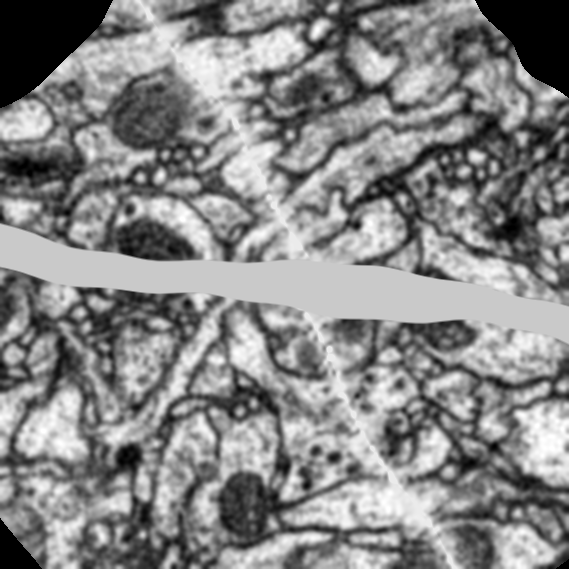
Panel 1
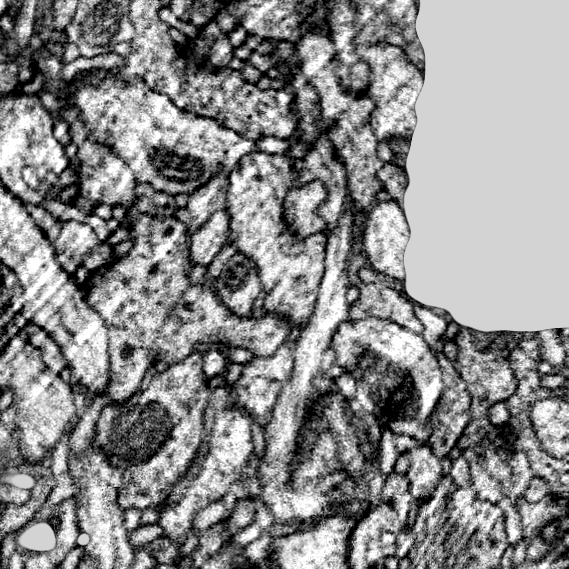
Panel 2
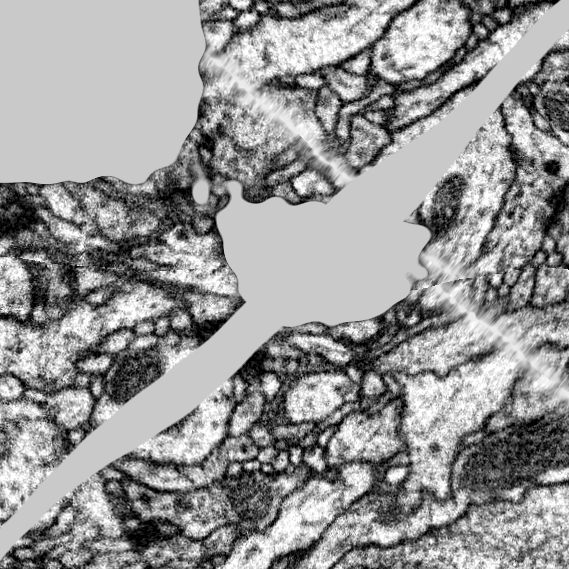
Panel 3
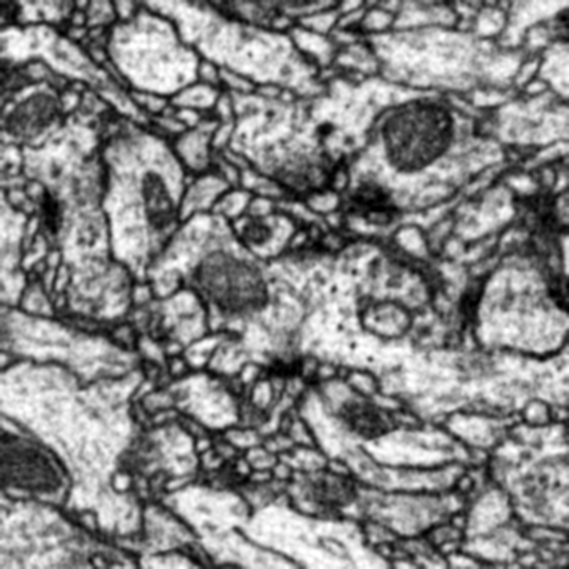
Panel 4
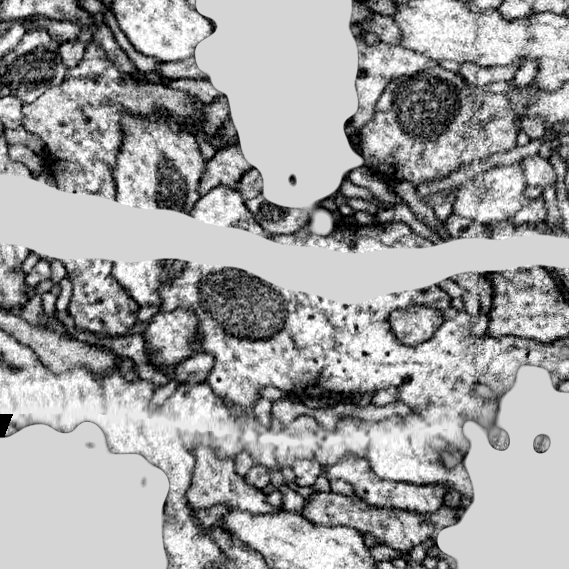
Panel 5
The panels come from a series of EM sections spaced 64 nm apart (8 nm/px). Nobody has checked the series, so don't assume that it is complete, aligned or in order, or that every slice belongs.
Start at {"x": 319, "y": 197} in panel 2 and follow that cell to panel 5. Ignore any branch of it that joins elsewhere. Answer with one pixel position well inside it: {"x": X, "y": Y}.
{"x": 174, "y": 337}

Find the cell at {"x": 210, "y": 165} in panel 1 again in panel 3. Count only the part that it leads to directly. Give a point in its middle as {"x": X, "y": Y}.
{"x": 261, "y": 436}

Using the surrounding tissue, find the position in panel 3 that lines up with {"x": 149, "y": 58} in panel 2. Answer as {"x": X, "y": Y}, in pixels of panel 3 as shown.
{"x": 547, "y": 162}

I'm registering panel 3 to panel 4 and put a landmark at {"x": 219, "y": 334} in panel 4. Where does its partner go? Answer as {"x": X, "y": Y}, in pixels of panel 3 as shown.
{"x": 327, "y": 339}

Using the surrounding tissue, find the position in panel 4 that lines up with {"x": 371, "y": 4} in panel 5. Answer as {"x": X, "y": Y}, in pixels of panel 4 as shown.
{"x": 360, "y": 36}

